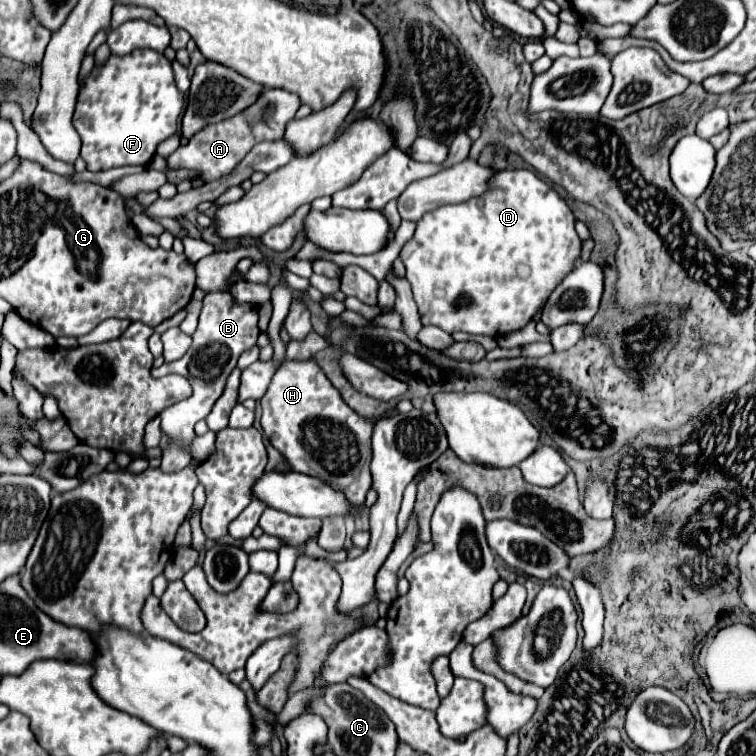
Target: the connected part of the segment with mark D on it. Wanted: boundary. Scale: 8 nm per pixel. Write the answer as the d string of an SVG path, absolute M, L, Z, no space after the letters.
M515 169L515 171L499 171L493 181L491 181L491 191L487 191L487 195L469 199L465 203L459 205L443 205L427 215L423 215L423 219L417 221L417 229L415 235L403 245L401 249L401 261L407 269L407 281L413 287L415 293L415 303L419 307L419 315L423 325L437 325L447 333L455 333L455 331L465 331L471 335L489 335L489 337L503 337L509 335L513 331L519 331L523 327L527 327L533 317L537 313L543 311L545 301L549 299L551 291L559 285L559 281L563 277L567 277L575 267L577 267L577 259L581 255L581 239L575 231L575 217L569 209L569 205L563 199L557 199L557 191L553 191L545 181L541 181L539 177L531 175L531 171L527 169Z

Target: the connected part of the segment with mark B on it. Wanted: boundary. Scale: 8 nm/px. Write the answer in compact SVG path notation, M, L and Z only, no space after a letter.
M229 291L225 293L209 293L203 299L203 311L199 317L199 327L193 333L193 345L189 351L173 363L165 363L158 368L152 368L151 375L160 378L169 374L185 375L193 387L193 395L181 403L175 403L167 407L159 417L161 417L161 429L169 437L169 444L163 451L163 471L181 471L183 467L189 465L191 455L186 450L191 441L195 439L195 423L205 419L213 407L213 403L219 399L223 393L225 381L231 375L231 371L237 365L237 359L243 351L251 349L257 343L259 337L259 327L257 327L257 307L253 303L239 303L233 299Z

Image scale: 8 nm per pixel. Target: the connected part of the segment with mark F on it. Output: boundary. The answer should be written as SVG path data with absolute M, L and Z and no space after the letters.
M139 49L125 57L109 57L103 67L95 67L79 89L73 125L81 138L81 158L92 172L107 171L123 165L149 165L161 141L177 131L177 119L183 109L183 95L175 87L171 63L163 53Z

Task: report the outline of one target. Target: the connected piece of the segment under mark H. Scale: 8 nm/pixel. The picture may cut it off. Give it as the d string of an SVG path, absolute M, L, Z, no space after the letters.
M285 361L271 379L269 389L260 400L262 408L261 426L269 441L281 455L285 455L287 463L293 471L305 473L311 477L319 477L327 481L335 491L343 491L353 505L361 505L371 487L371 431L373 421L365 421L359 417L339 395L339 391L331 385L323 369L311 361Z

